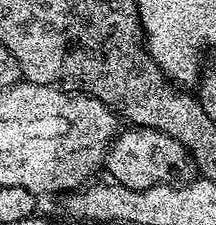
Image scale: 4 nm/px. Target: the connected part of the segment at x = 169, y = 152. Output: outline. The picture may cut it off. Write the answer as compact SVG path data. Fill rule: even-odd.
M129 126L126 129L126 132L125 129L118 131L103 163L104 171L109 171L116 183L131 190L147 190L160 184L176 184L190 175L191 157L175 138L140 126Z

